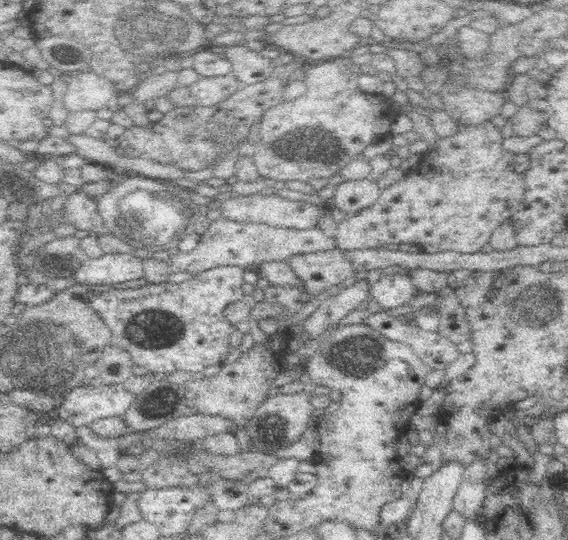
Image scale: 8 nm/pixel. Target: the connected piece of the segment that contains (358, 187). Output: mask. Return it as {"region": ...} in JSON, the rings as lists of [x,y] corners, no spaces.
{"region":[[[369,179],[350,180],[334,186],[334,206],[346,213],[357,213],[372,206],[379,197],[380,188]]]}

